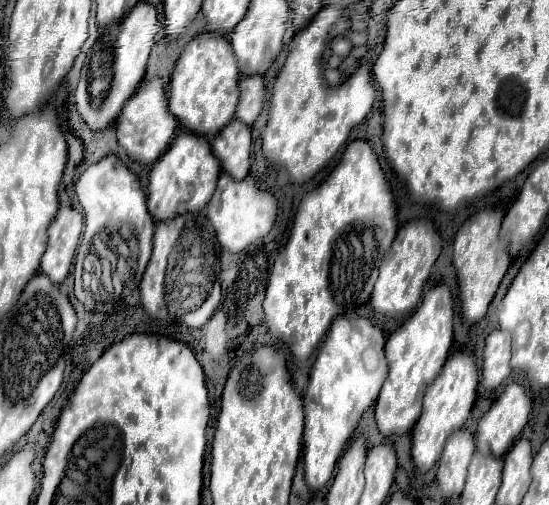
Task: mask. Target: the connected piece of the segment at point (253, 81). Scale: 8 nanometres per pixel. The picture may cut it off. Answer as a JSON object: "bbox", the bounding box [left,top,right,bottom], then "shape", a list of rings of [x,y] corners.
{"bbox":[236,76,264,126],"shape":[[[246,76],[240,80],[240,102],[236,118],[248,126],[254,124],[264,106],[264,82],[262,76]]]}

